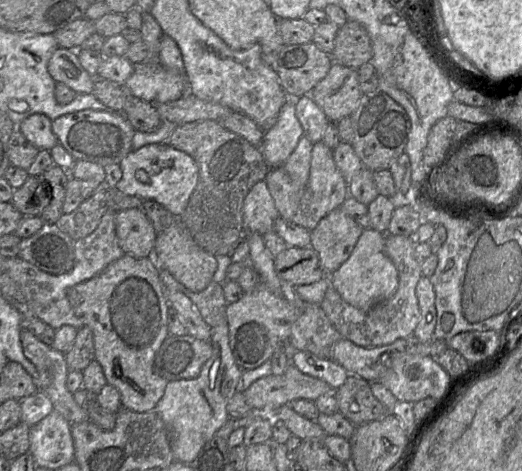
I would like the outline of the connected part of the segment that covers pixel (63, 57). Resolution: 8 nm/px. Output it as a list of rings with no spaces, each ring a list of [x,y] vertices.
[[[59,47],[48,61],[48,72],[55,82],[62,82],[77,94],[91,94],[95,77],[81,65],[77,51]]]

